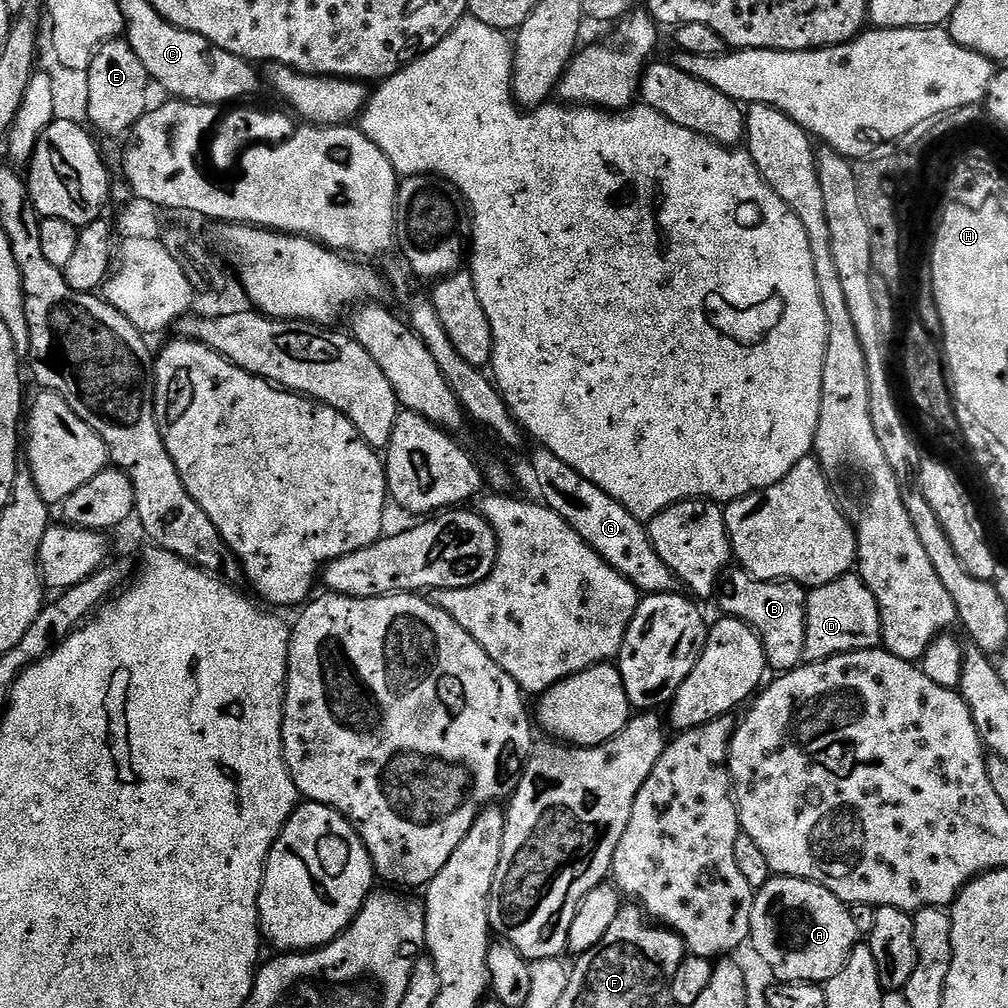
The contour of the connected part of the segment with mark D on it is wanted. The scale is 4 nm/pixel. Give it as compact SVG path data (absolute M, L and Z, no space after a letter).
M849 574L808 592L805 661L828 660L843 652L860 652L881 644L880 607L859 575Z

